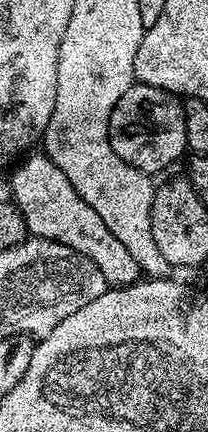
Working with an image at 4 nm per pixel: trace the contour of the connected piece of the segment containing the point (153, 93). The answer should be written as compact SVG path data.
M138 82L116 100L112 116L108 120L108 136L112 152L132 168L151 176L166 170L182 153L187 153L184 132L183 103L167 90Z

